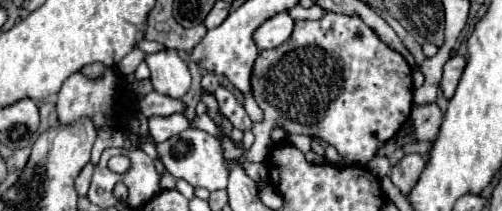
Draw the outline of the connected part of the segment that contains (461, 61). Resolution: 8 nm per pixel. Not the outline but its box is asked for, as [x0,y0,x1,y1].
[441,55,467,99]

